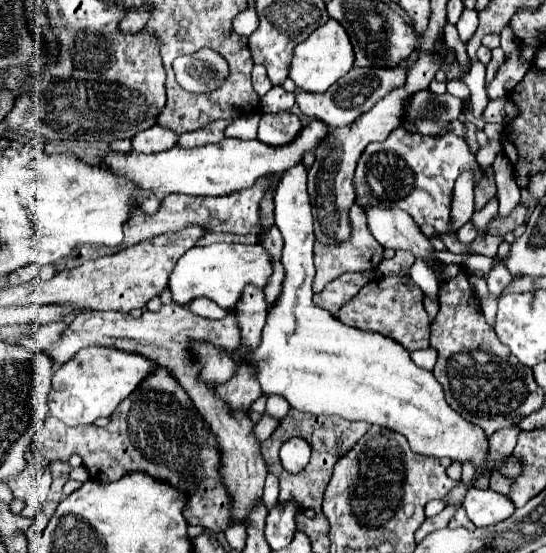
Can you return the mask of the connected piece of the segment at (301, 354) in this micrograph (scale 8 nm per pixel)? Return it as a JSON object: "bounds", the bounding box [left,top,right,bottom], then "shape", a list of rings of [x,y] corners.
{"bounds":[253,162,487,468],"shape":[[[299,162],[291,170],[281,174],[277,192],[275,192],[275,224],[279,226],[285,248],[281,262],[285,266],[285,282],[283,292],[277,304],[269,310],[267,322],[263,328],[263,340],[257,350],[253,350],[253,362],[257,364],[257,378],[265,394],[279,394],[283,396],[291,408],[309,412],[315,416],[341,416],[347,420],[367,420],[369,424],[391,428],[403,434],[413,452],[421,456],[433,458],[451,458],[455,462],[471,460],[475,468],[485,464],[487,458],[487,438],[481,428],[469,424],[461,414],[457,414],[443,396],[443,388],[435,380],[433,372],[417,368],[409,352],[395,340],[377,334],[377,332],[363,332],[351,326],[341,324],[333,318],[327,310],[319,308],[313,302],[313,216],[311,216],[311,202],[307,194],[307,170]]]}

